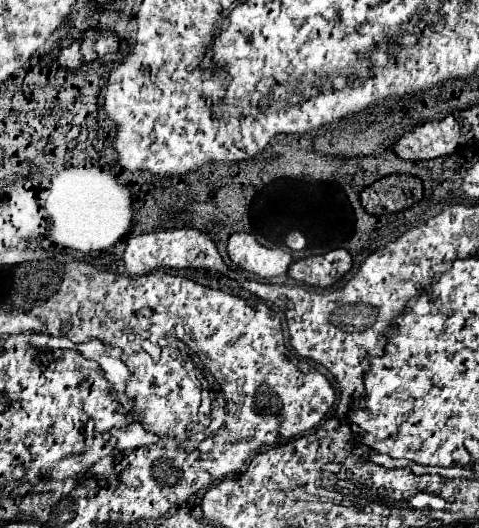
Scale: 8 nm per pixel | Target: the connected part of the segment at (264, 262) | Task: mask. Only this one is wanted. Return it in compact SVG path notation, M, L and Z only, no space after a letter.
M233 233L229 237L227 253L235 265L259 277L285 275L293 261L287 249L267 249L249 233Z

